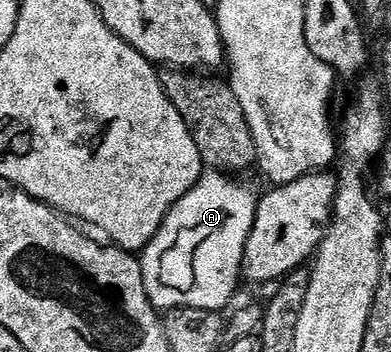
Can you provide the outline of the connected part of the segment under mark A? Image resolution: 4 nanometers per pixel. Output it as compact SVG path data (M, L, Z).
M216 170L203 174L194 188L172 205L150 244L140 252L144 285L155 309L167 312L175 307L195 307L221 312L222 307L231 306L230 298L238 287L238 278L241 280L244 275L244 249L248 245L248 233L252 233L259 201L252 188L234 179L237 178Z

